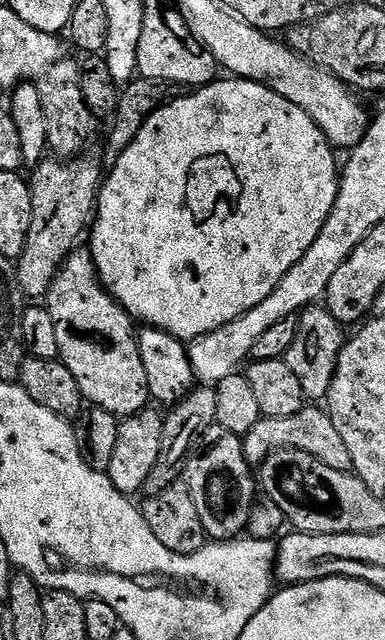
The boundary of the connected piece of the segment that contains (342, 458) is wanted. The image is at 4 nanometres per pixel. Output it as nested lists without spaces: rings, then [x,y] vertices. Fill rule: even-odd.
[[[306,405],[306,410],[297,410],[294,414],[285,414],[282,418],[269,418],[262,416],[243,436],[245,447],[245,460],[250,467],[260,467],[277,450],[302,450],[310,458],[327,464],[327,468],[335,468],[339,472],[353,470],[351,452],[347,452],[347,444],[343,444],[343,436],[335,429],[335,424],[329,419],[328,413],[316,405]],[[321,409],[321,410],[317,410]]]

